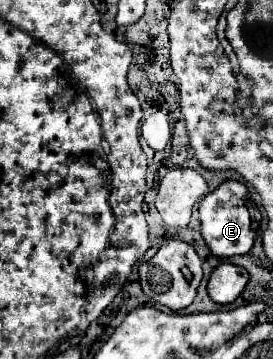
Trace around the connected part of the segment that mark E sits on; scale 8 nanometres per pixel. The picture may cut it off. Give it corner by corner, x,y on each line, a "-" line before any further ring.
225,181
215,191
207,193
199,205
201,217
201,235
207,241
209,249
217,257
245,255
255,243
255,221
247,203
247,187
239,181

